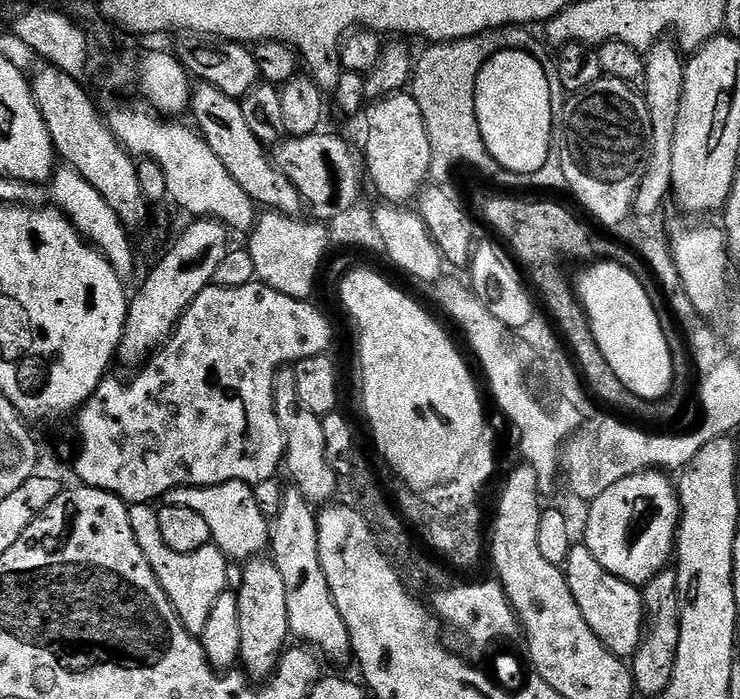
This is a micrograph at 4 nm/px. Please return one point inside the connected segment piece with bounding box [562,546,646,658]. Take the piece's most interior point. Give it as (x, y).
(613, 608)

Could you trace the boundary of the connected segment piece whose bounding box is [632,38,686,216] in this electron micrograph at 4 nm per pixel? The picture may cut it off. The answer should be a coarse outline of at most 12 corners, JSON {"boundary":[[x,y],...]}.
{"boundary":[[665,38],[646,53],[650,154],[632,207],[655,216],[672,190],[684,66]]}

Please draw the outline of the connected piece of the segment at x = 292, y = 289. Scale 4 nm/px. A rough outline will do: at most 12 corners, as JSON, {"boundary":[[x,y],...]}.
{"boundary":[[265,211],[248,240],[255,279],[308,300],[330,249],[323,223]]}

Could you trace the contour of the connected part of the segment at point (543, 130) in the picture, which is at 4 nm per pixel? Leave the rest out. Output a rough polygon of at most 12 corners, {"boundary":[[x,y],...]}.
{"boundary":[[502,50],[476,79],[482,142],[517,178],[554,148],[545,61]]}

